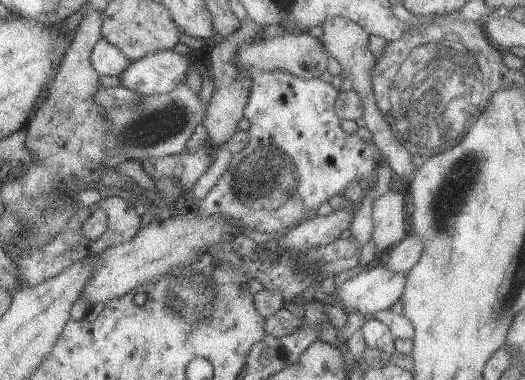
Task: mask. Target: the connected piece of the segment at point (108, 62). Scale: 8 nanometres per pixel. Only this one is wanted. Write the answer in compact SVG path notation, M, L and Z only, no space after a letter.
M100 37L91 50L89 61L99 75L117 76L128 68L130 61L124 53Z

